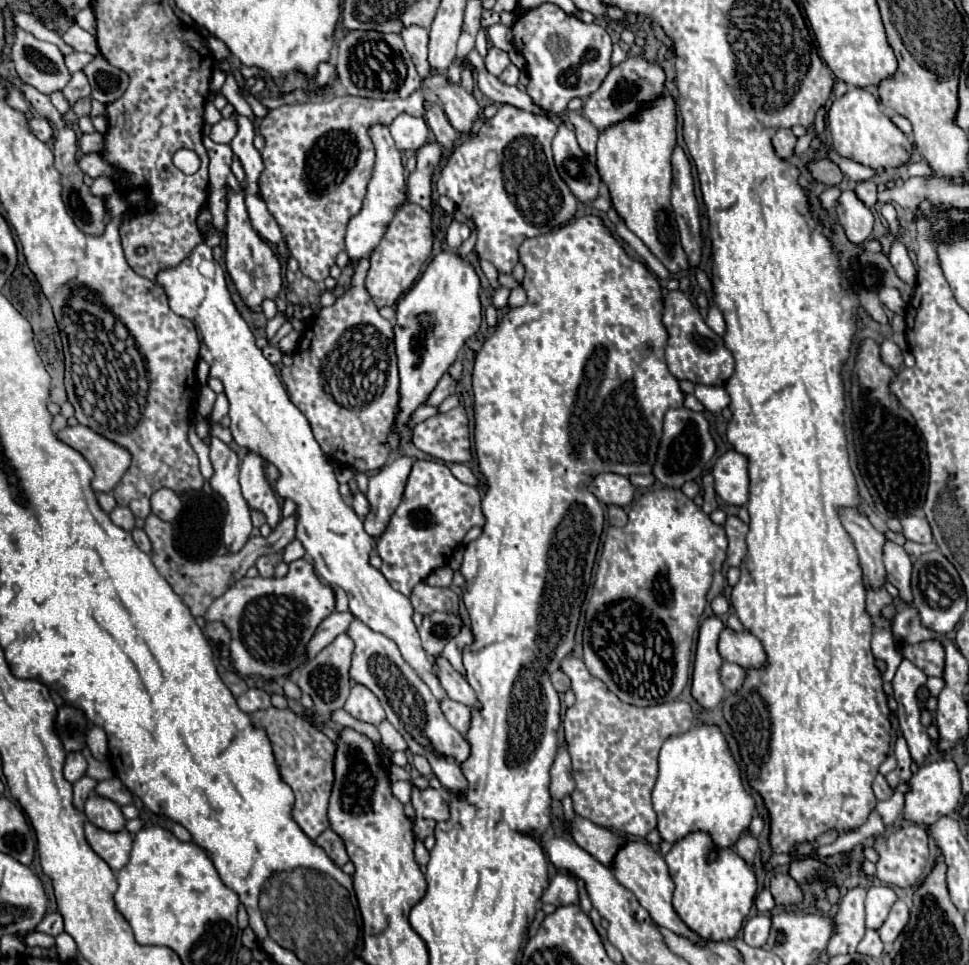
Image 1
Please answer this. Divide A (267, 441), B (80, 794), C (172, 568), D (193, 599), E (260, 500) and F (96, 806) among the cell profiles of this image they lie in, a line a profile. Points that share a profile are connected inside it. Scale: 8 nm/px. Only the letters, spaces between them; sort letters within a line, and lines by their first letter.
A
B
C D
E
F

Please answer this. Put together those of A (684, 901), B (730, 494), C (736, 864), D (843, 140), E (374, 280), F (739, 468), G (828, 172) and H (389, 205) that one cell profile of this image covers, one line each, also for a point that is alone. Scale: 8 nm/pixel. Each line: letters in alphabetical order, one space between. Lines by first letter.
A C
B F
D
E
G
H

